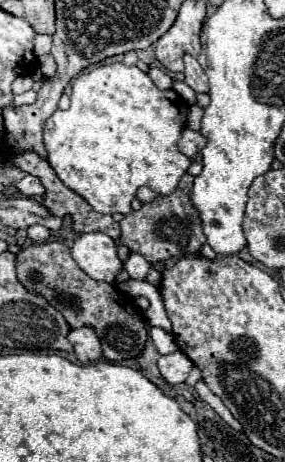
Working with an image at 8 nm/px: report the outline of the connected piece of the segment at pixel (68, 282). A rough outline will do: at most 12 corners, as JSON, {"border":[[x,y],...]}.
{"border":[[61,241],[17,253],[17,279],[103,357],[137,357],[147,323],[113,283],[85,277]]}

